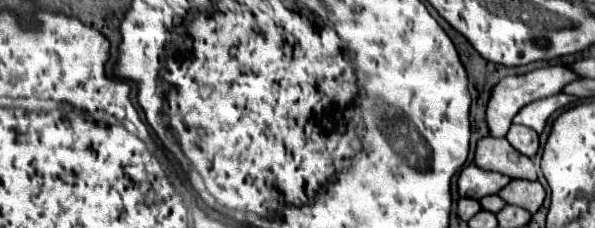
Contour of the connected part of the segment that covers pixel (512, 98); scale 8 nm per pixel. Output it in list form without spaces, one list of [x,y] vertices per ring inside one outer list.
[[[554,65],[554,67],[542,67],[542,69],[534,69],[530,73],[524,75],[514,75],[514,77],[504,77],[498,85],[492,87],[490,91],[490,99],[486,105],[486,123],[488,123],[488,133],[492,137],[506,137],[508,129],[510,129],[510,121],[512,117],[530,101],[536,99],[544,99],[550,95],[556,95],[562,91],[564,85],[568,85],[570,81],[578,79],[570,69],[562,67],[562,65]]]

